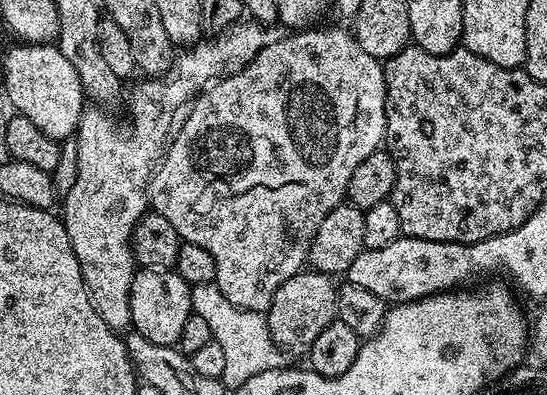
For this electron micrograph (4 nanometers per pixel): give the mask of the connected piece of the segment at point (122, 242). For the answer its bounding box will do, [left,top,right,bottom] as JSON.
[62,22,278,334]

